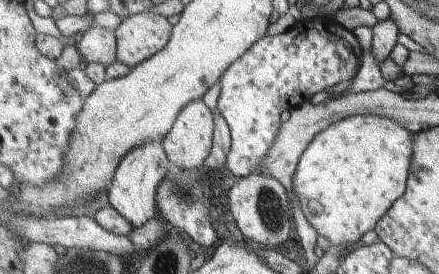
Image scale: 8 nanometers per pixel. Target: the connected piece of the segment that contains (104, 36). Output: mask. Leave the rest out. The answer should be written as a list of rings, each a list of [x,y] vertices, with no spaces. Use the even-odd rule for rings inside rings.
[[[92,27],[79,38],[77,50],[87,64],[95,62],[109,67],[117,61],[116,30],[103,27]]]

